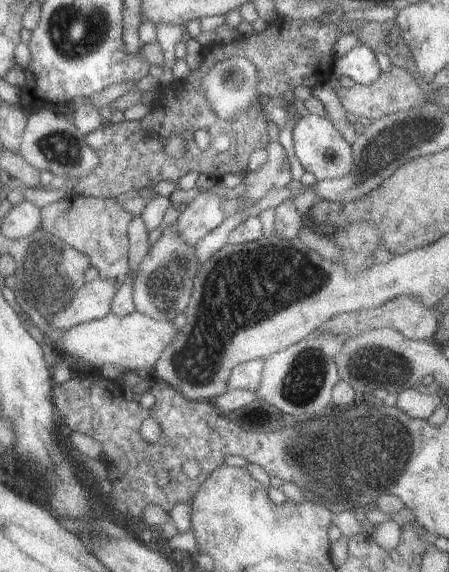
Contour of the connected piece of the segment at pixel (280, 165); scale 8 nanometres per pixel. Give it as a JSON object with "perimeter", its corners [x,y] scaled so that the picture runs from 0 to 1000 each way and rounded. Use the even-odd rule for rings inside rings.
{"perimeter":[[[597,247],[590,255],[592,283],[570,299],[550,297],[537,318],[546,329],[528,346],[532,360],[526,365],[548,367],[566,353],[575,353],[590,336],[610,327],[637,327],[646,318],[646,292],[628,255],[619,247]]]}

